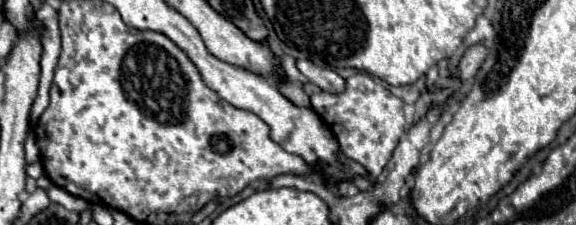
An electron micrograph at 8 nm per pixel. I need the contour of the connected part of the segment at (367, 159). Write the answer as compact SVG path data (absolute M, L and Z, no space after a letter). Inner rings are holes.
M355 74L345 80L345 90L339 94L333 94L333 92L311 94L311 108L331 128L331 132L339 142L341 152L369 170L371 174L369 180L355 176L355 182L353 182L359 190L369 190L373 184L373 178L381 174L399 138L405 132L403 102L397 96L393 96L387 88L373 82L369 74Z

